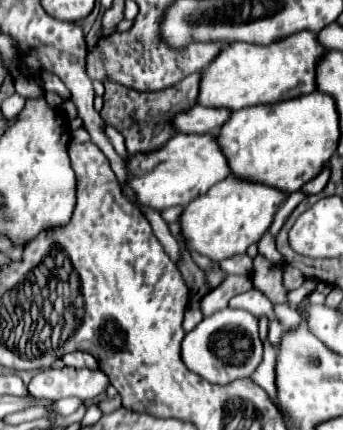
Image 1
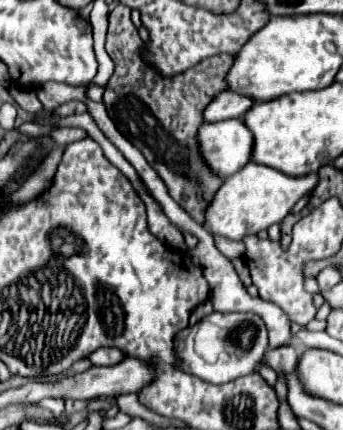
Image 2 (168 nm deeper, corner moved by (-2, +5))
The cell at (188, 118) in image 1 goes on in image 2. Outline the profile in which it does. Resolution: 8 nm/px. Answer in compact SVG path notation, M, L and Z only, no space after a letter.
M220 92L206 108L204 108L204 122L220 122L228 118L242 118L250 106L252 98L234 94L234 92Z

